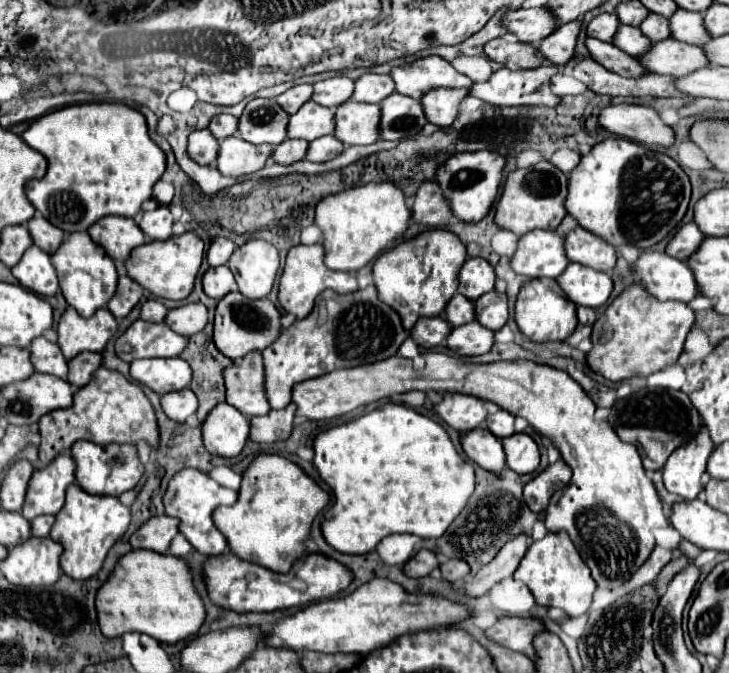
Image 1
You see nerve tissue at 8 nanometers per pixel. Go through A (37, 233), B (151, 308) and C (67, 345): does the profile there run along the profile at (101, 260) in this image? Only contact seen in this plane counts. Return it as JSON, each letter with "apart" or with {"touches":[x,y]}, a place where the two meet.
{"A":{"touches":[60,245]},"B":"apart","C":{"touches":[82,315]}}

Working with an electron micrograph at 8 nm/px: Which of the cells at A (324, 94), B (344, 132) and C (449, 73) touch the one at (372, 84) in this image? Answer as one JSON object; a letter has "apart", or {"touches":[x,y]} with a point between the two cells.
{"A":{"touches":[353,89]},"B":{"touches":[364,102]},"C":{"touches":[393,81]}}

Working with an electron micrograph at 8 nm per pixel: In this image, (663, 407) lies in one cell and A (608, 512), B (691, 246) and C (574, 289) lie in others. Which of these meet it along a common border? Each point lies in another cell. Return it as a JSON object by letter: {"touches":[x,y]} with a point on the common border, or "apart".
{"A":{"touches":[619,436]},"B":"apart","C":"apart"}

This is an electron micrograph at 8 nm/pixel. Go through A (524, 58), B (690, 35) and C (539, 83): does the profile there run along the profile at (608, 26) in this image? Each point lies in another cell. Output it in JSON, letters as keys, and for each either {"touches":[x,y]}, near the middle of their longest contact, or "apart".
{"A":"apart","B":"apart","C":"apart"}

